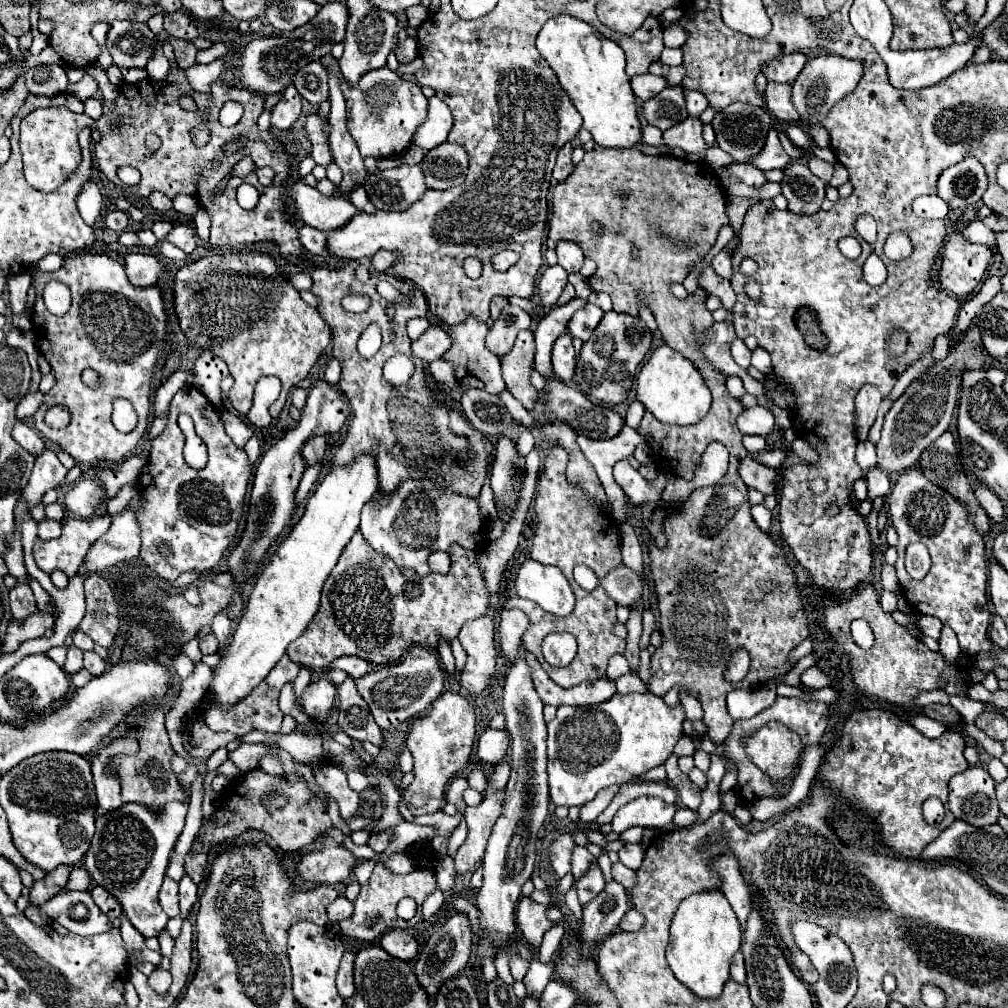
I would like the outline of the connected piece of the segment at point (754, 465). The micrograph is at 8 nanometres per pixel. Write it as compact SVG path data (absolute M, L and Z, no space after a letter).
M745 456L745 460L741 460L739 474L747 486L751 486L763 494L777 492L777 480L779 480L777 470L767 468L749 456Z

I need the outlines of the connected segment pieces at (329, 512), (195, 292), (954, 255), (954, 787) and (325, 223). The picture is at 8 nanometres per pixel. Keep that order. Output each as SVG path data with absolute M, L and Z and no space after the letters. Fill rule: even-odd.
M361 456L351 466L333 468L323 478L307 500L303 518L293 526L259 576L229 648L219 666L215 666L215 678L207 688L207 698L213 702L209 706L227 708L245 698L287 652L287 646L307 628L319 608L323 582L335 568L351 536L357 532L361 508L375 492L377 468L371 456Z
M213 254L183 266L181 276L185 276L185 286L189 286L193 322L191 330L187 330L187 340L201 352L211 352L225 360L235 380L228 399L243 416L247 416L253 404L257 380L263 376L279 376L283 390L279 400L269 408L272 418L277 418L285 406L289 388L309 374L311 366L331 342L329 324L321 318L317 308L303 302L299 292L285 278L285 268L281 268L271 254ZM197 324L201 324L201 330L197 330Z
M953 232L941 248L941 288L955 298L967 298L981 284L991 256L987 246L969 244L961 232Z
M969 766L949 780L949 808L957 820L971 826L989 826L999 818L995 782L981 766Z
M305 182L291 184L289 192L295 202L295 220L317 230L335 230L359 212L347 198L321 196L317 188L307 186Z

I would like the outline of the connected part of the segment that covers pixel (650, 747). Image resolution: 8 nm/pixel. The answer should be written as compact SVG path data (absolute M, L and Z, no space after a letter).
M651 692L615 694L597 706L559 706L557 716L547 724L549 794L555 806L583 806L599 790L611 784L625 784L639 774L661 766L683 734L683 708L669 708L663 698Z

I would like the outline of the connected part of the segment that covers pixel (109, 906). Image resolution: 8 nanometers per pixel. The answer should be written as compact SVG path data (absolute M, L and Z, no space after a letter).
M93 886L91 888L91 896L97 902L97 906L109 916L109 918L119 918L121 912L121 904L117 904L117 900L113 900L111 892L105 892L105 888L101 886Z

